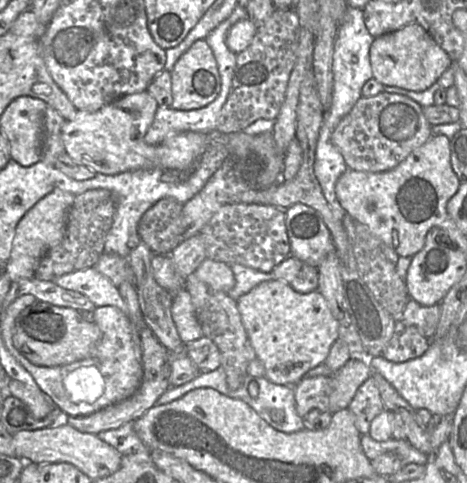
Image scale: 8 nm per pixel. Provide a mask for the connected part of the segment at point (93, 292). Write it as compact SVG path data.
M95 267L64 274L54 283L85 295L96 307L115 306L129 316L129 308L119 288Z

